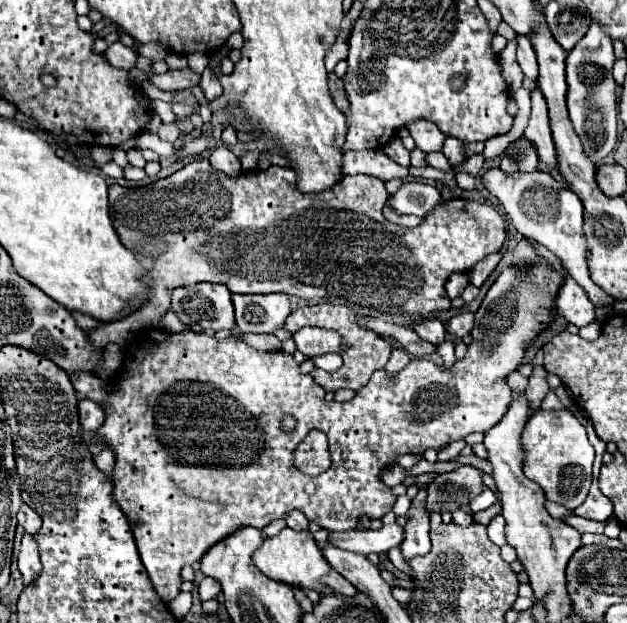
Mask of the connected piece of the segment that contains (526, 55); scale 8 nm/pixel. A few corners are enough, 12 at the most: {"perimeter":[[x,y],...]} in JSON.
{"perimeter":[[517,35],[517,63],[525,77],[537,79],[535,49]]}

